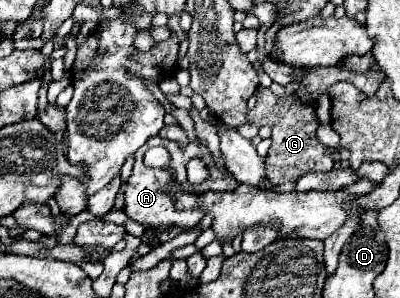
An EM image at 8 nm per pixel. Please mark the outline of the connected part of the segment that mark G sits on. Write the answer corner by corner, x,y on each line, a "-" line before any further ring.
259,88
255,92
257,104
253,110
249,110
247,120
249,124
273,126
273,144
269,148
267,156
267,178
271,184
283,184
283,182
295,182
299,176
315,170
315,172
329,172
333,168
333,158
327,152
327,148
317,140
315,130
319,126
319,118
315,116
313,106
305,106
295,98
295,94
275,96
269,88

